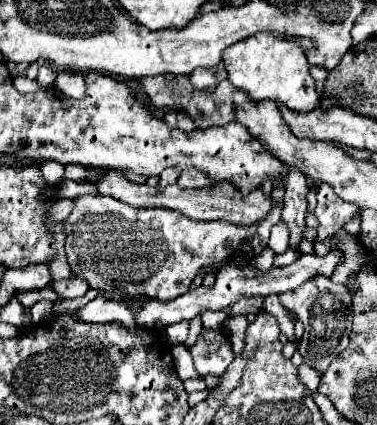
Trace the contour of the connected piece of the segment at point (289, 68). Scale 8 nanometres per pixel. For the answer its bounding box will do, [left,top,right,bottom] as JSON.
[222,34,320,112]

